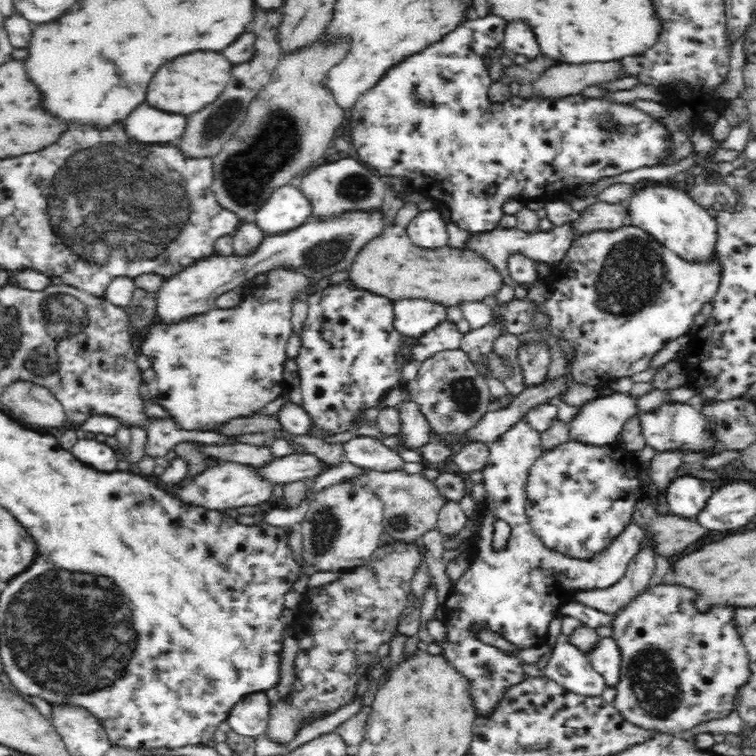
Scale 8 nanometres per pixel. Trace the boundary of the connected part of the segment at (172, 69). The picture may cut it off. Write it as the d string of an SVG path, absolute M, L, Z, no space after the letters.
M200 50L174 58L172 62L166 62L152 78L152 84L148 86L148 104L174 114L194 114L220 96L224 86L230 82L230 72L232 62L222 52Z

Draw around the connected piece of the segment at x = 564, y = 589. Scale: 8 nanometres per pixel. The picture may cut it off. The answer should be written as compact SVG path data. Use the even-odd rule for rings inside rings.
M536 406L526 411L516 423L514 423L496 442L490 443L490 456L488 464L484 467L484 490L486 496L484 510L482 510L482 524L478 528L476 536L470 536L470 552L468 562L470 566L464 570L464 574L454 584L454 590L450 590L450 600L445 600L444 610L444 642L441 655L458 674L468 678L468 694L470 700L478 712L478 716L489 716L499 706L506 696L508 689L520 684L527 679L524 672L524 661L518 658L516 652L526 648L538 648L547 644L548 626L554 618L554 612L562 605L575 600L575 595L584 590L604 588L612 586L624 576L631 560L643 548L645 530L634 522L628 525L611 543L598 554L588 559L570 558L565 554L551 551L542 539L532 530L531 519L527 513L526 483L529 470L543 453L540 446L540 434L552 426L552 422L558 419L558 408L554 406ZM504 520L510 527L510 537L506 546L496 550L494 548L494 522ZM485 626L490 632L498 632L514 648L516 652L500 650L500 648L489 647L480 643L478 636L469 634L470 630Z

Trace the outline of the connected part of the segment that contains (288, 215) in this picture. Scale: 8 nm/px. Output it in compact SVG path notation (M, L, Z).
M280 186L274 190L256 212L256 222L268 234L282 234L294 230L312 218L312 199L304 196L296 186Z

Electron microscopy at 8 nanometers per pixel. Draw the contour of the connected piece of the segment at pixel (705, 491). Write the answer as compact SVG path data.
M690 474L672 480L665 492L665 500L672 515L692 518L698 514L713 493L709 480L700 480Z

